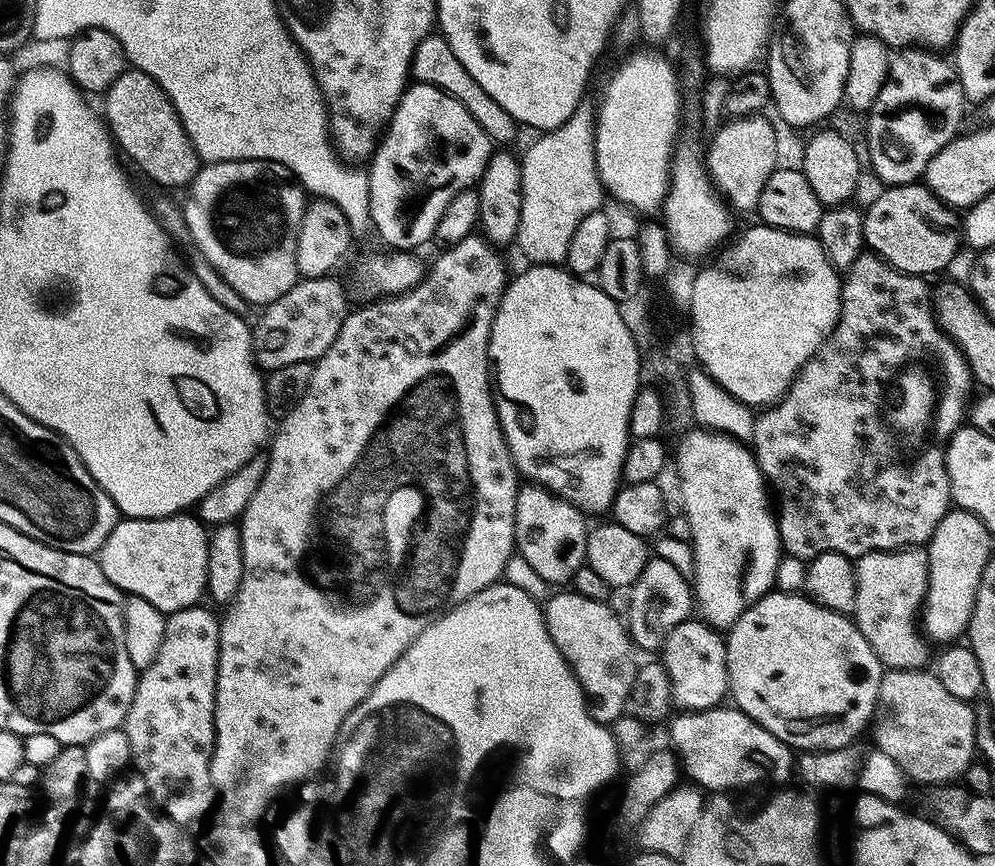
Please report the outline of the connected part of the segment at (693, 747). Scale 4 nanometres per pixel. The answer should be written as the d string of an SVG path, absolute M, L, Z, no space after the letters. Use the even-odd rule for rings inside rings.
M735 706L680 712L671 717L667 728L671 747L686 769L687 779L689 776L693 785L716 792L712 794L728 794L724 792L731 788L752 788L755 784L784 786L794 776L793 749Z

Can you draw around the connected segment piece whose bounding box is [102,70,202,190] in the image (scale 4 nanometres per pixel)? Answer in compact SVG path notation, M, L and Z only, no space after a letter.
M125 70L103 93L107 131L118 145L119 151L129 156L150 179L161 184L161 189L180 188L191 184L202 167L174 106L168 95L150 78L150 74Z

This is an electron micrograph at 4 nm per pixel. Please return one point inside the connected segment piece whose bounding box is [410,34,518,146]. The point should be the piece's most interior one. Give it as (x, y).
(434, 63)

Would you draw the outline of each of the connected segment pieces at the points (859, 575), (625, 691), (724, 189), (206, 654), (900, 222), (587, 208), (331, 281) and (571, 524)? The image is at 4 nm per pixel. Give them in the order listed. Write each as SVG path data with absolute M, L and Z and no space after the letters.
M923 547L893 548L890 552L871 552L855 557L856 611L854 619L858 630L870 642L885 669L918 669L927 665L929 643L918 631L918 617L922 612L924 596L928 592L928 553Z
M573 590L557 592L560 592L557 596L556 593L549 595L542 608L546 630L550 638L554 638L554 646L558 646L588 697L588 713L600 724L610 726L625 715L632 699L632 687L638 667L638 660L632 657L632 637L625 621L616 617L611 603L591 600Z
M757 114L755 116L732 118L721 123L711 133L712 145L706 148L706 167L709 176L712 178L712 183L721 197L737 213L739 213L738 211L749 211L751 213L755 209L758 198L762 194L762 186L766 186L766 178L770 178L772 171L778 167L778 160L776 160L776 132L772 129L771 122L763 120L764 118L763 115Z
M197 606L167 613L162 646L150 666L137 675L126 721L135 771L146 778L149 793L166 806L179 824L191 826L209 819L216 803L212 785L212 751L216 745L216 683L220 657L220 620L211 607Z
M920 182L894 184L883 191L869 208L863 209L865 245L899 272L915 269L917 273L929 274L942 271L962 248L957 213Z
M577 107L575 112L562 122L562 126L552 128L548 132L540 132L537 140L519 157L522 174L522 214L520 225L516 231L514 244L523 249L523 253L532 264L563 265L568 259L570 238L574 229L586 214L601 211L606 191L600 182L595 162L595 130L596 115L592 108Z
M329 274L297 279L296 285L286 290L282 298L278 298L261 311L264 313L257 318L256 324L254 320L251 325L252 353L261 369L271 370L278 366L290 366L290 362L315 362L322 354L326 354L326 350L330 350L330 342L338 338L338 330L342 330L342 322L350 311L348 296L336 278L335 275Z
M535 482L521 483L516 493L514 514L515 551L526 558L531 568L542 574L542 578L546 578L550 586L567 585L586 564L586 542L590 524L584 520L587 520L585 513L560 496L555 496L549 488Z

